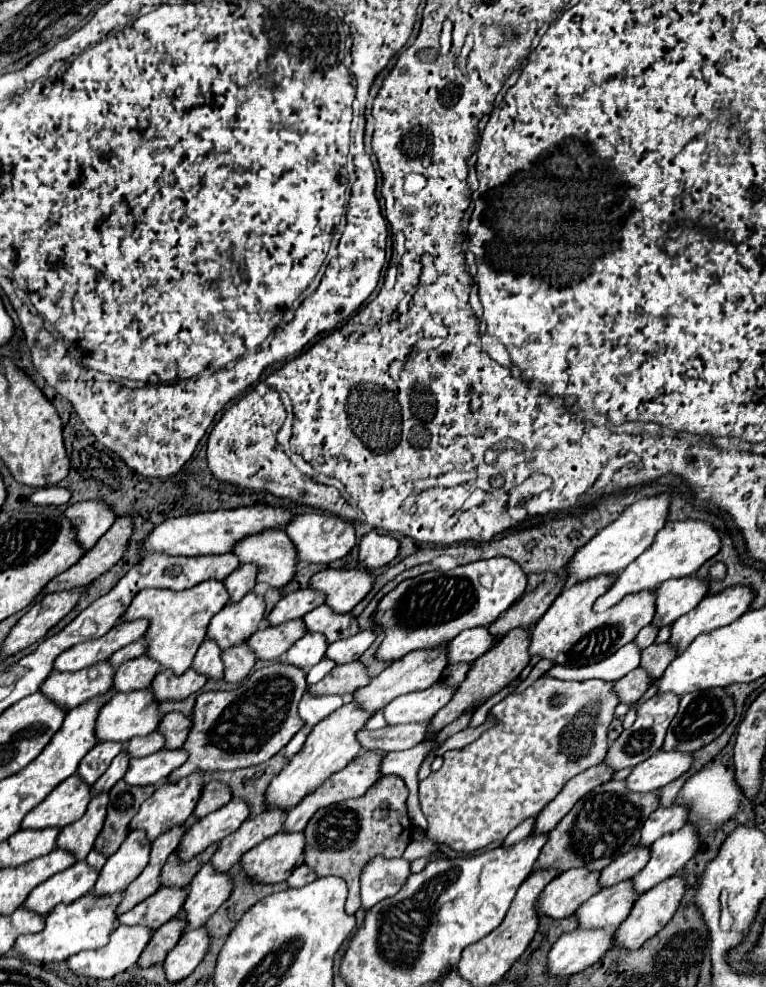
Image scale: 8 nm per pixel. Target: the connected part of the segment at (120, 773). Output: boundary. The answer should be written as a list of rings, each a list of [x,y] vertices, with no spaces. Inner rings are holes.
[[[122,749],[122,751],[114,757],[112,765],[108,767],[108,771],[96,781],[96,785],[92,785],[92,793],[96,795],[96,793],[102,793],[102,791],[110,791],[110,787],[116,785],[116,783],[124,777],[124,773],[126,773],[126,769],[128,769],[128,761],[130,761],[130,757],[128,757],[126,749]]]

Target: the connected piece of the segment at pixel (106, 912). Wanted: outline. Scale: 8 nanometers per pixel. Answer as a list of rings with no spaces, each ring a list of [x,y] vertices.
[[[116,891],[112,895],[92,895],[86,893],[78,897],[76,901],[68,905],[54,907],[46,917],[46,929],[42,933],[34,935],[22,935],[18,937],[14,949],[28,961],[66,961],[68,957],[84,951],[84,949],[98,949],[104,947],[112,935],[112,931],[118,927],[118,905],[122,901],[122,891]]]

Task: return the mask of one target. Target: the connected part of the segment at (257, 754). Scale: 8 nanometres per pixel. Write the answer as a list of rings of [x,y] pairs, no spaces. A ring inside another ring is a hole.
[[[272,663],[254,671],[248,681],[234,691],[204,691],[196,699],[194,707],[194,727],[184,743],[184,749],[190,753],[188,761],[172,771],[168,781],[180,781],[182,777],[194,771],[234,771],[242,767],[252,767],[268,761],[280,749],[288,745],[288,741],[304,727],[304,719],[298,715],[298,703],[306,691],[306,673],[300,667],[288,663]]]

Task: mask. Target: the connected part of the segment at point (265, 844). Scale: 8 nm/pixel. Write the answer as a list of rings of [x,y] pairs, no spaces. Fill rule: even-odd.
[[[280,831],[264,839],[254,849],[250,849],[240,861],[240,867],[244,867],[248,877],[260,883],[286,881],[288,875],[292,875],[292,871],[300,865],[304,865],[302,831],[298,833]]]

